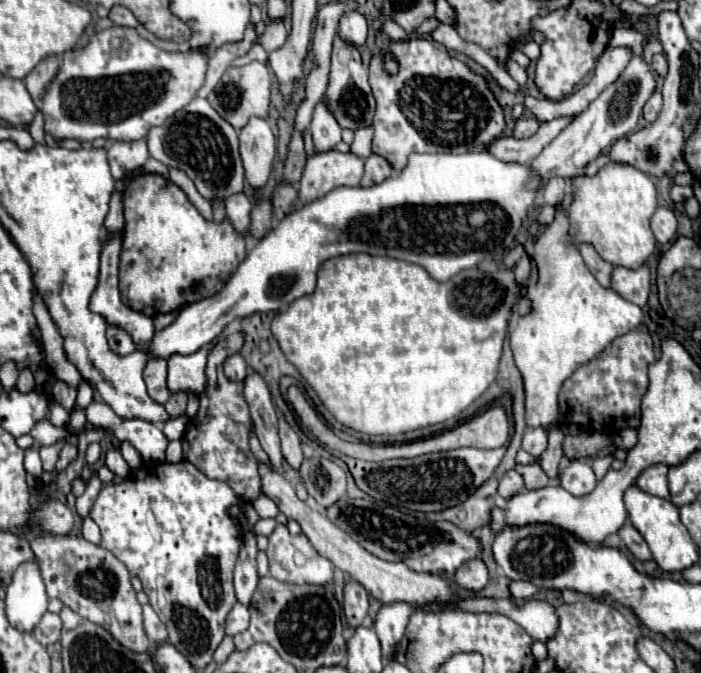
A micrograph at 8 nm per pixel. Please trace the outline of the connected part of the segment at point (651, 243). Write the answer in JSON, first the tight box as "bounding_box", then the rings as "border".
{"bounding_box":[569,162,657,268],"border":[[[609,162],[595,176],[571,178],[573,202],[569,206],[571,236],[579,242],[591,242],[599,256],[613,266],[639,268],[655,250],[655,236],[649,228],[649,220],[657,210],[657,190],[647,174],[641,170]]]}

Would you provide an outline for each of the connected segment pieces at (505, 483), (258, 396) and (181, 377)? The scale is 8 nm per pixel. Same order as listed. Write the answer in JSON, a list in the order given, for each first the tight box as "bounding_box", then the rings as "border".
[{"bounding_box":[499,470,525,498],"border":[[[515,470],[505,472],[505,476],[503,476],[501,482],[499,482],[499,494],[501,494],[503,498],[511,498],[513,494],[519,494],[519,492],[525,492],[525,482],[523,482],[523,478],[521,478]]]},{"bounding_box":[243,372,283,468],"border":[[[257,372],[249,374],[243,380],[243,386],[245,386],[245,400],[249,404],[255,434],[257,434],[263,450],[269,454],[273,466],[279,468],[283,456],[281,456],[279,434],[277,434],[277,410],[271,400],[269,388]]]},{"bounding_box":[167,348,207,396],"border":[[[201,348],[193,354],[175,354],[167,360],[167,386],[171,392],[187,392],[201,396],[207,388],[207,348]]]}]

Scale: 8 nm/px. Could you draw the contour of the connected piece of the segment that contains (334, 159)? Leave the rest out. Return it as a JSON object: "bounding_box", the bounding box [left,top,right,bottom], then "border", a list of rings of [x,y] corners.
{"bounding_box":[299,150,365,204],"border":[[[331,150],[309,156],[299,184],[299,198],[309,204],[343,184],[359,186],[363,176],[363,164],[365,160],[355,156],[353,152],[343,154]]]}

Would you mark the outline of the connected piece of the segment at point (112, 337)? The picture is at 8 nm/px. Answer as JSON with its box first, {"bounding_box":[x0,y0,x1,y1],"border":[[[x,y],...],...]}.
{"bounding_box":[107,326,135,356],"border":[[[109,326],[107,328],[107,342],[109,342],[109,348],[119,356],[127,356],[127,354],[135,352],[135,344],[133,344],[131,336],[127,332],[123,332],[121,328]]]}

